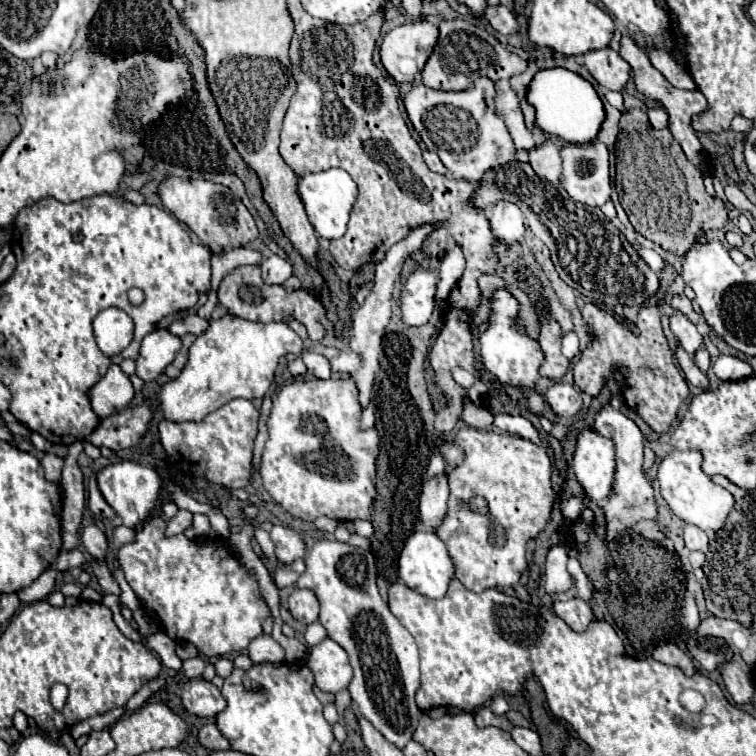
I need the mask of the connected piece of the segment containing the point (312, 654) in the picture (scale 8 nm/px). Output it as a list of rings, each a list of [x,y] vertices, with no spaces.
[[[330,638],[310,648],[306,666],[312,670],[316,686],[322,692],[340,692],[348,686],[352,678],[352,666],[344,648]]]

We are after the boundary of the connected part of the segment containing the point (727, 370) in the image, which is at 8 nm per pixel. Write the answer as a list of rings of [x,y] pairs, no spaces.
[[[718,356],[714,362],[714,372],[720,380],[744,380],[750,378],[754,372],[748,362],[736,358],[736,356]]]

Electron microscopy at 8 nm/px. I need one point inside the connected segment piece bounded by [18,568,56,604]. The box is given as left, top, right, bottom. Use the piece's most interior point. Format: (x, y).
(44, 585)

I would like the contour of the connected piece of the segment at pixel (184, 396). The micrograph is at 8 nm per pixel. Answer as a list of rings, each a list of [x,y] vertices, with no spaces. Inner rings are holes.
[[[232,314],[212,320],[208,330],[190,346],[182,374],[160,386],[160,412],[170,422],[200,422],[206,414],[234,398],[264,398],[274,380],[280,358],[290,352],[302,352],[302,346],[302,338],[290,330],[286,322],[260,324],[234,318]]]

